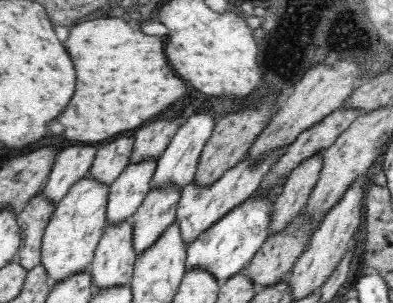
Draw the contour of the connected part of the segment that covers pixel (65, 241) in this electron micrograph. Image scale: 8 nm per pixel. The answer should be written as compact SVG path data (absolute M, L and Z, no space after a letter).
M85 175L69 187L63 199L59 199L44 231L41 246L41 261L51 284L65 279L71 273L89 268L99 240L108 225L106 209L109 188L109 185L94 179L92 175Z

